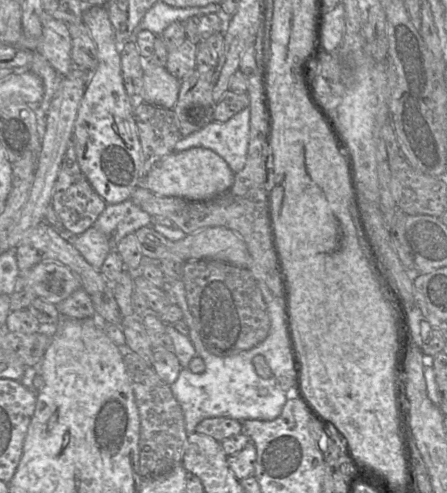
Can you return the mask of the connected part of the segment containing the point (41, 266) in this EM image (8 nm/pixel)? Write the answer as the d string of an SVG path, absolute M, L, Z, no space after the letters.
M41 262L27 271L20 271L17 291L33 291L54 305L81 288L79 278L66 266L56 262Z

